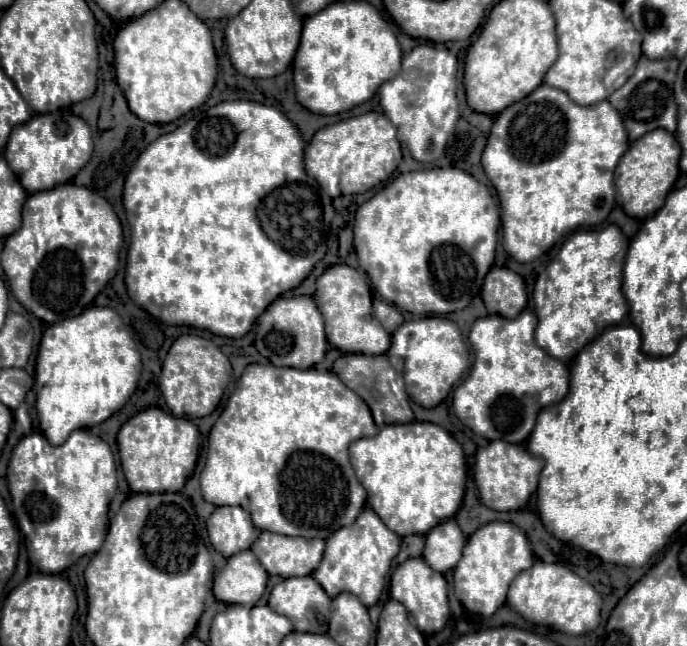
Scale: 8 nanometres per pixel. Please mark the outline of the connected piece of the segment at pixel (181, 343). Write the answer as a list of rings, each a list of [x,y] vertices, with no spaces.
[[[181,335],[169,349],[163,361],[163,373],[159,377],[159,389],[167,401],[167,407],[175,417],[205,417],[209,415],[231,379],[231,363],[227,355],[209,339],[199,335]]]

